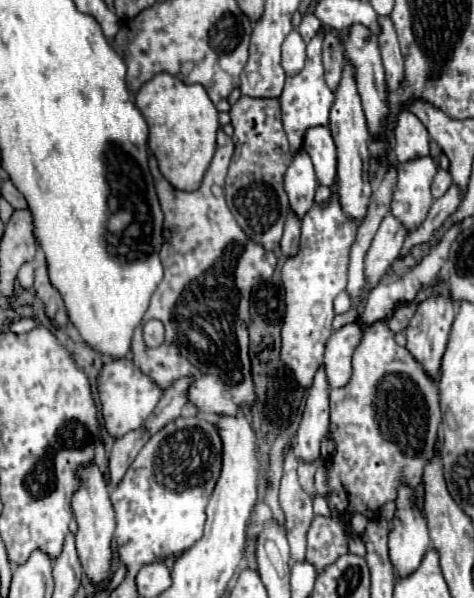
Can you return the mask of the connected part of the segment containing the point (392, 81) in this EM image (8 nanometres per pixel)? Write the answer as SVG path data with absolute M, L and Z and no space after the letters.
M379 16L377 20L381 22L381 34L377 34L377 38L379 38L381 56L383 56L387 88L397 90L401 80L403 80L403 56L401 56L401 50L399 50L397 34L393 30L391 18L381 18Z

